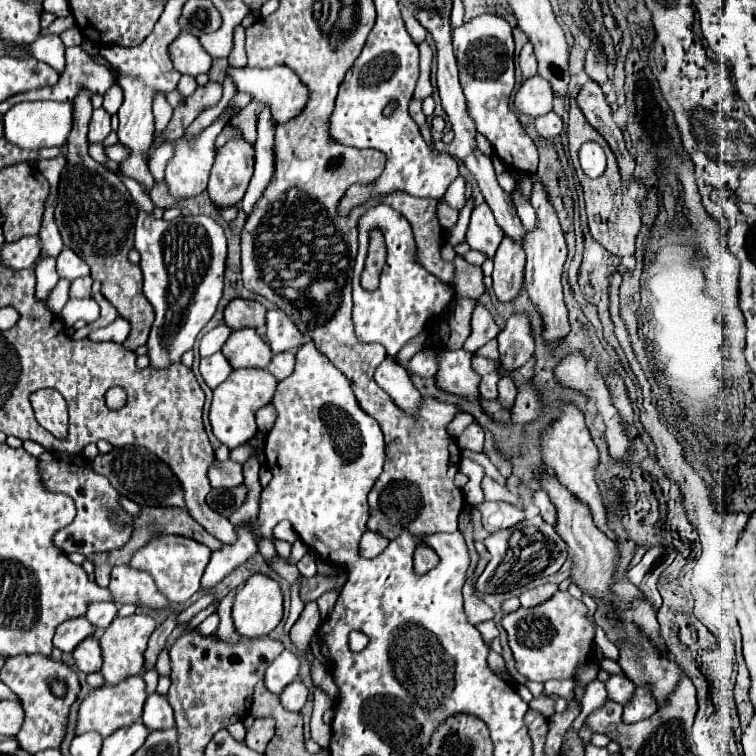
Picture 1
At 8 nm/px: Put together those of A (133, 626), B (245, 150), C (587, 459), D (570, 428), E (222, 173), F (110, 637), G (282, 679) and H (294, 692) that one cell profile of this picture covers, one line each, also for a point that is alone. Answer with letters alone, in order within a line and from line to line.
A F
B E
C D
G
H

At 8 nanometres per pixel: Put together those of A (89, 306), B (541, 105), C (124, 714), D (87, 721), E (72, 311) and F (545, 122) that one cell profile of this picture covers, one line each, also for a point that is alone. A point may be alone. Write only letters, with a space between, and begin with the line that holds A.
A E
B
C D
F

